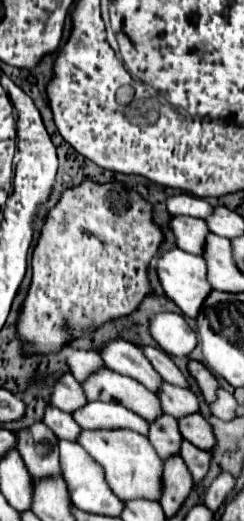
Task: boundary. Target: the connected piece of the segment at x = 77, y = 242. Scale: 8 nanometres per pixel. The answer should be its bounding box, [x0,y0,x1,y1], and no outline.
[18,182,164,354]

